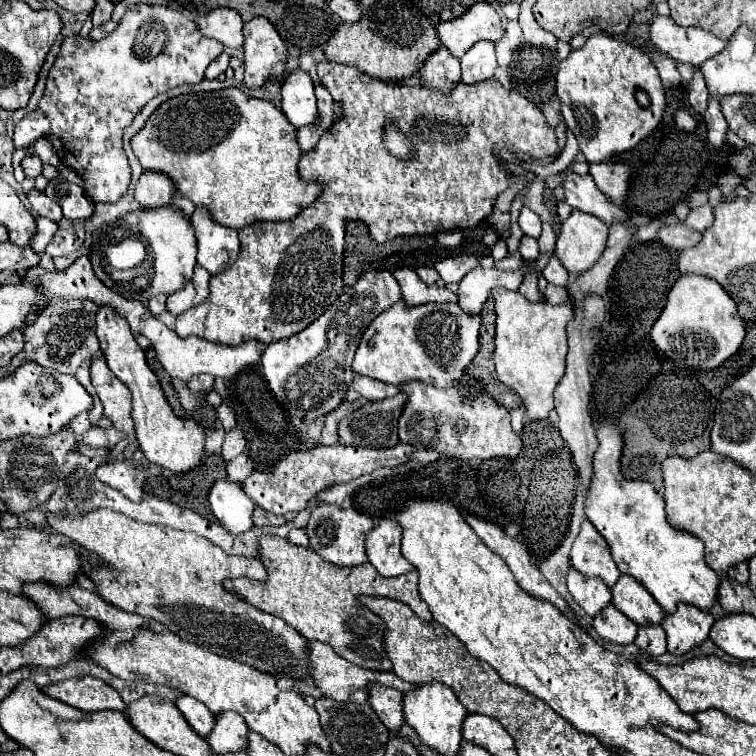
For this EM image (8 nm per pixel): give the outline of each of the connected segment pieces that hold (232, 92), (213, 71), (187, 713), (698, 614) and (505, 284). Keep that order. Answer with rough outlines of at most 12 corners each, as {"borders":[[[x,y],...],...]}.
{"borders":[[[237,88],[163,102],[131,138],[211,220],[291,220],[321,186],[295,128]],[[229,54],[223,56],[207,66],[205,78],[217,78],[229,66]],[[191,696],[175,704],[199,736],[215,728],[215,714]],[[679,604],[661,622],[673,656],[709,638],[715,618]],[[473,268],[457,290],[463,312],[477,316],[493,288],[519,290],[523,270]]]}

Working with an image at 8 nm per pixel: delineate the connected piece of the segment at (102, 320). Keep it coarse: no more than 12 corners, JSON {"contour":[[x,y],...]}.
{"contour":[[103,306],[97,338],[129,386],[139,448],[185,474],[203,464],[205,432],[167,404],[125,318]]}

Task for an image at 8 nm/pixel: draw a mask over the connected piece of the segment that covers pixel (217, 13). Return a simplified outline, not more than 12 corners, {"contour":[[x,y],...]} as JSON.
{"contour":[[215,8],[197,24],[227,48],[243,46],[243,20]]}

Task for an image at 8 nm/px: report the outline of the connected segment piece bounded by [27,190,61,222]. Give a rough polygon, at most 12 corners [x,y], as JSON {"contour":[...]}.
{"contour":[[43,192],[27,194],[35,214],[53,222],[61,218],[61,208]]}

